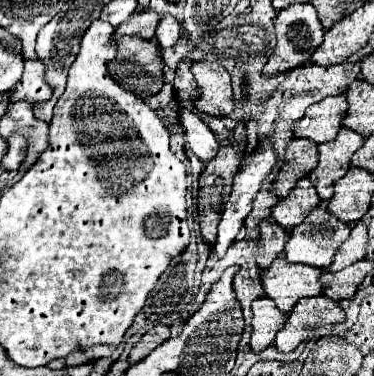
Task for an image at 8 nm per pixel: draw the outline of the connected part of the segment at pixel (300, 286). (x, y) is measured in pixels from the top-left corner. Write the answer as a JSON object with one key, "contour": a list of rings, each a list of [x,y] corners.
{"contour":[[[277,257],[273,261],[273,265],[267,271],[263,271],[261,281],[263,281],[263,289],[265,289],[267,297],[271,297],[275,301],[275,305],[283,313],[289,313],[293,309],[293,305],[297,305],[299,299],[323,295],[323,285],[319,281],[321,273],[323,271],[317,269],[317,267],[311,267],[311,265],[295,265],[295,263],[289,263],[285,257]]]}

